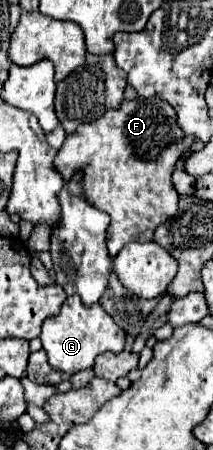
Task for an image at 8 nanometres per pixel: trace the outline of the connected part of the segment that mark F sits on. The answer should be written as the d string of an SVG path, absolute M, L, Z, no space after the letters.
M133 99L123 101L119 109L109 109L105 115L91 123L83 123L77 127L75 133L67 135L63 147L53 159L53 167L61 173L63 181L67 183L67 173L81 173L81 189L83 197L89 205L105 211L111 217L107 227L107 247L109 255L115 257L125 243L131 241L151 241L157 225L165 223L169 217L177 213L177 191L171 183L171 173L175 161L181 157L183 151L191 147L193 139L185 137L177 125L177 115L173 107L161 99Z

